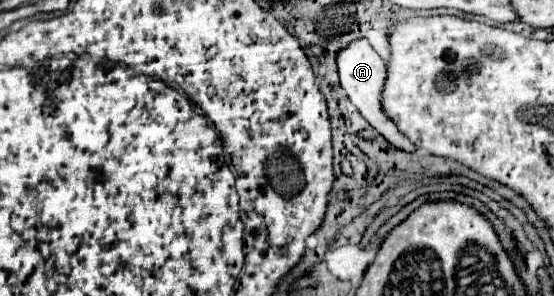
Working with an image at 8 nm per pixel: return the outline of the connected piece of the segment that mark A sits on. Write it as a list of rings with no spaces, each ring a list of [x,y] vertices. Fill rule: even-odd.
[[[357,39],[353,43],[349,43],[349,47],[341,49],[337,53],[337,67],[339,67],[339,77],[341,77],[341,87],[345,89],[347,97],[351,99],[351,103],[359,109],[359,113],[397,149],[413,153],[417,151],[417,147],[403,135],[399,133],[397,125],[393,125],[393,121],[389,121],[389,117],[385,117],[383,109],[381,109],[381,91],[385,85],[385,73],[387,73],[387,65],[383,63],[383,59],[379,57],[379,53],[369,45],[367,39]]]

